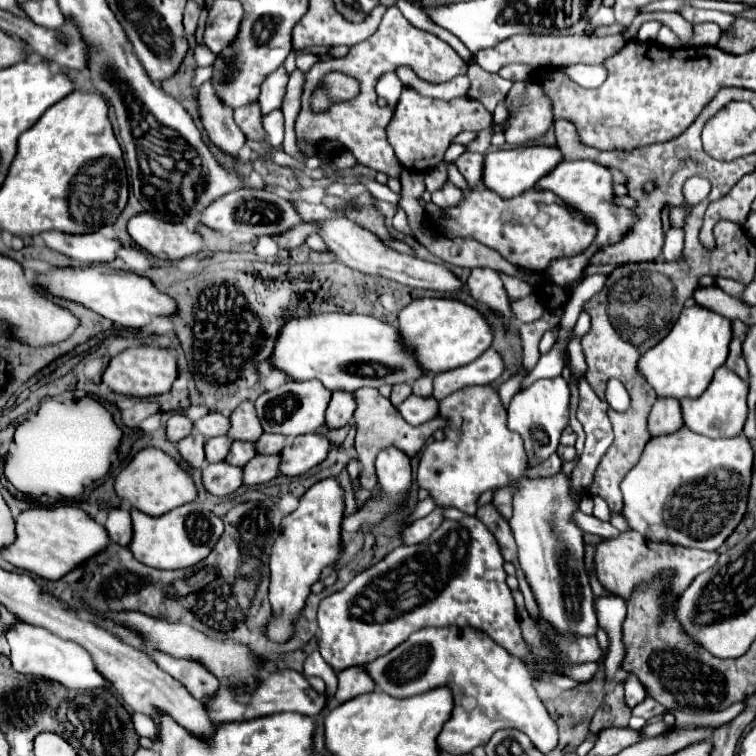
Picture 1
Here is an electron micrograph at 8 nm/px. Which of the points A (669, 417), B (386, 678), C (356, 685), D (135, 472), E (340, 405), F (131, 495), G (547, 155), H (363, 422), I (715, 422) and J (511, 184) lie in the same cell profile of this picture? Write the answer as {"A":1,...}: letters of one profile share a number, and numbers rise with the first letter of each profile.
{"A":1,"B":2,"C":3,"D":4,"E":5,"F":4,"G":6,"H":7,"I":8,"J":6}

